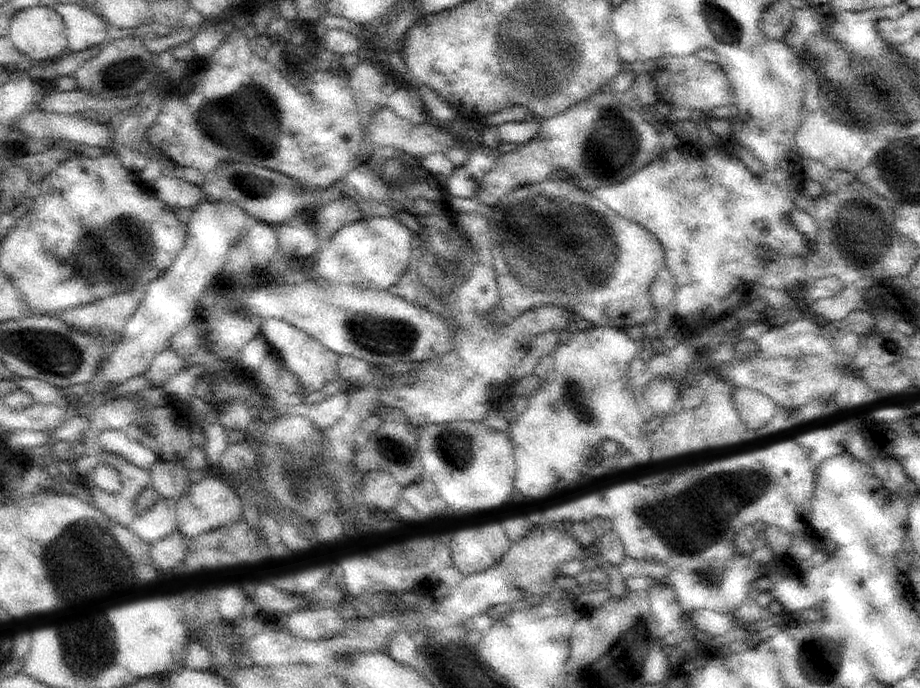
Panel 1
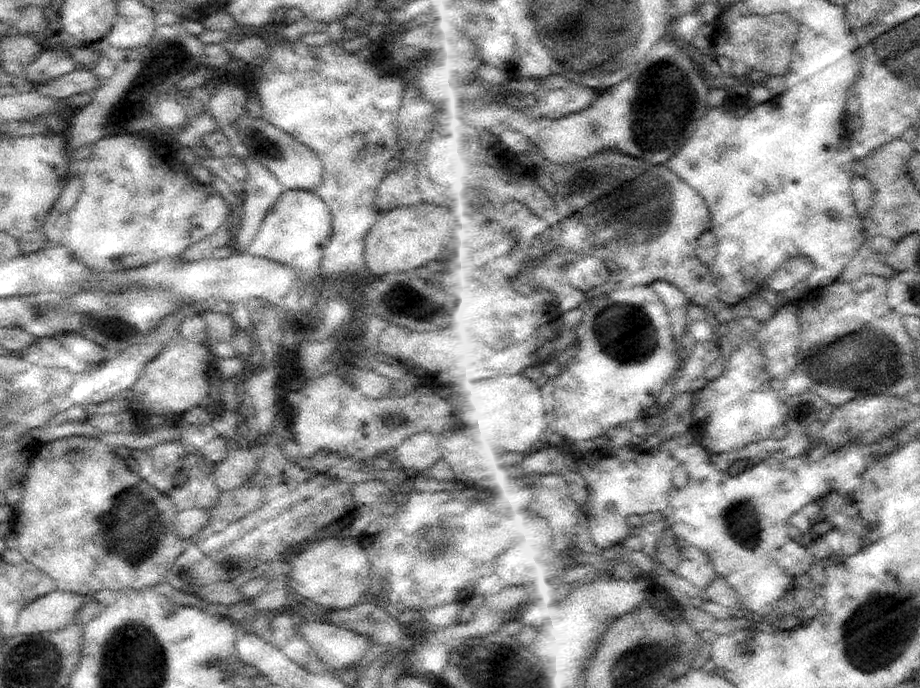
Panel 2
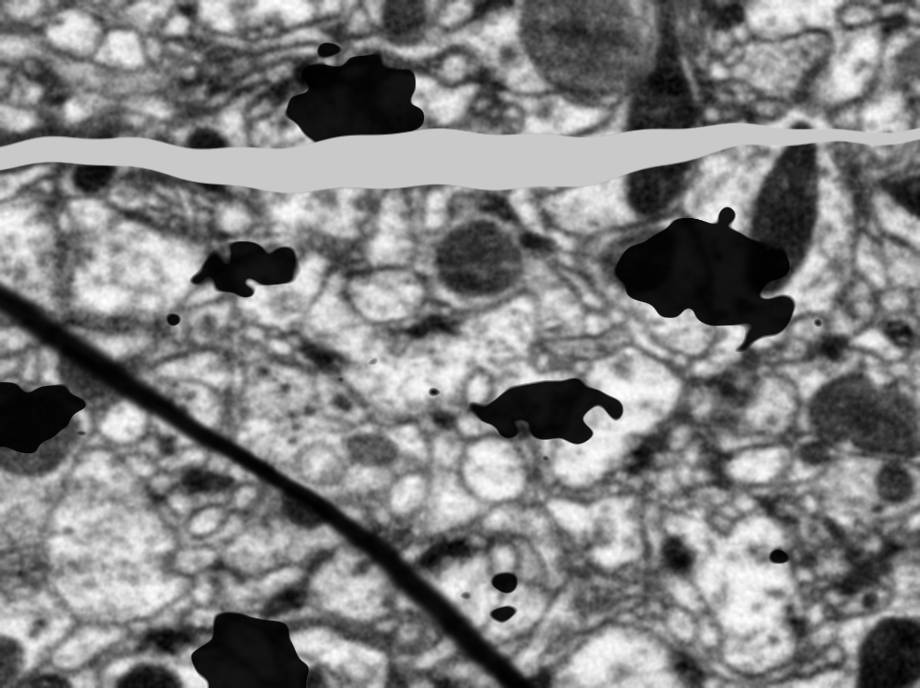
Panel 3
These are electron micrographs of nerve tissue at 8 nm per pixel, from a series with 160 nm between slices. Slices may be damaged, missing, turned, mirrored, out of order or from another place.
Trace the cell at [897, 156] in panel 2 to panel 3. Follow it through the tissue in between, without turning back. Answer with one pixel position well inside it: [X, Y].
[907, 270]

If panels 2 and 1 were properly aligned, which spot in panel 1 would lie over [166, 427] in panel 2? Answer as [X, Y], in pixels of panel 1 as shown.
[127, 461]

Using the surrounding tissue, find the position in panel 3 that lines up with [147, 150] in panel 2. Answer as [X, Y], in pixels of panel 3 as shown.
[126, 204]

